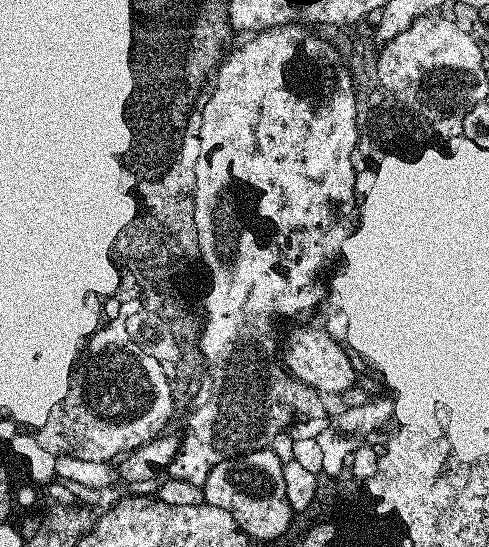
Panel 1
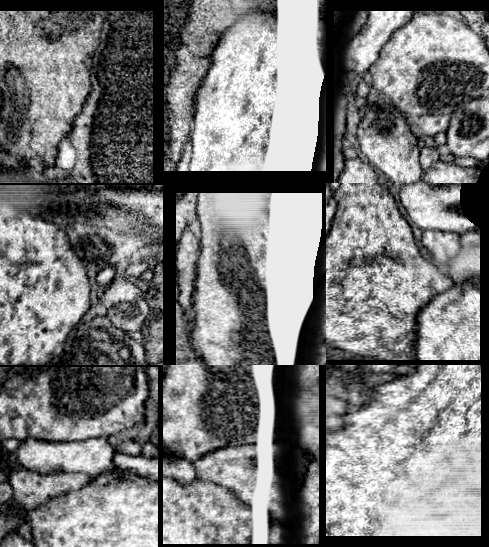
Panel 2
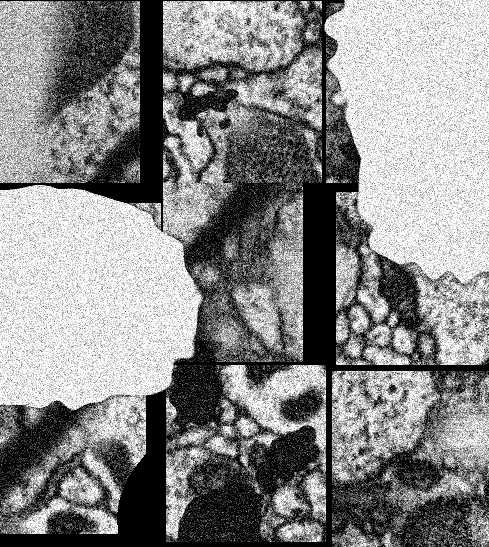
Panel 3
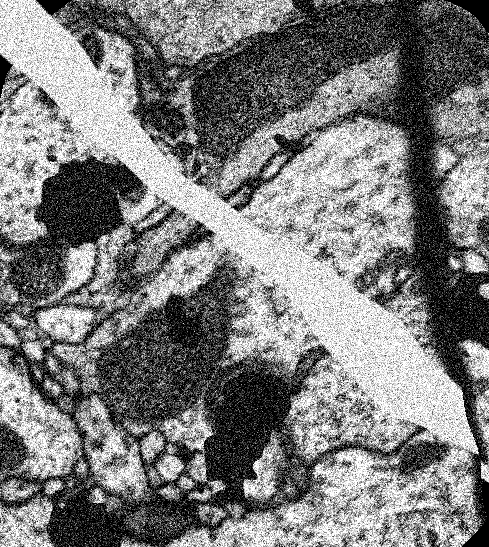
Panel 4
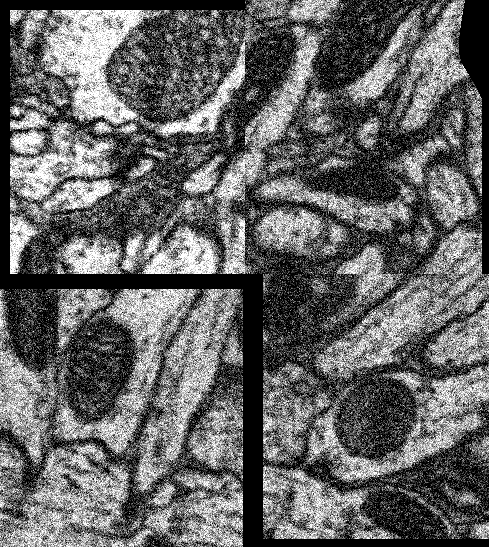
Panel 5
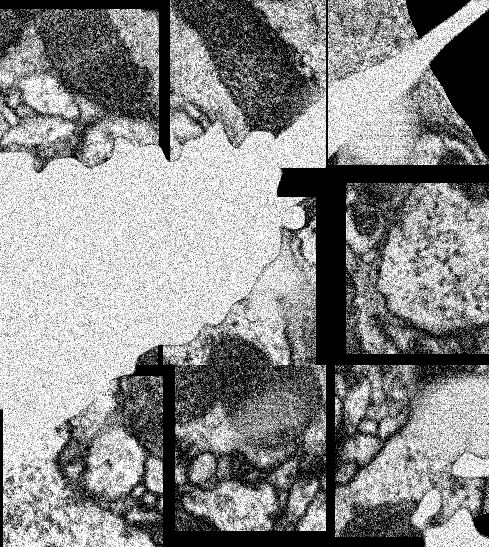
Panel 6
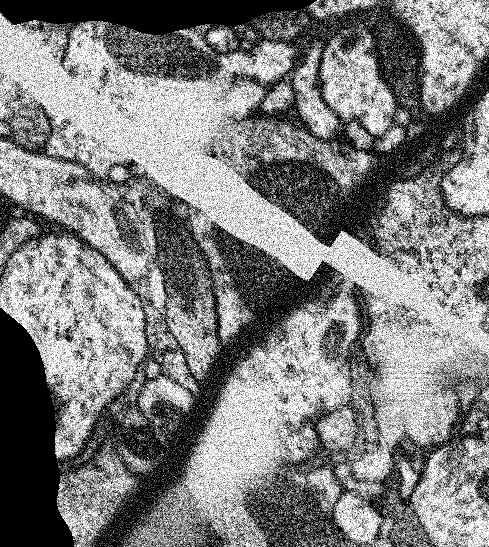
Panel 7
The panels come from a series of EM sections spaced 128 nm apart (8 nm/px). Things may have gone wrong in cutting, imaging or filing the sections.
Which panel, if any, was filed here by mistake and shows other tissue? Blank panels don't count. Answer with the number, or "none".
5

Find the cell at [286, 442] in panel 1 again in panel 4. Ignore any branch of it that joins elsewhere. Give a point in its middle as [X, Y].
[152, 445]

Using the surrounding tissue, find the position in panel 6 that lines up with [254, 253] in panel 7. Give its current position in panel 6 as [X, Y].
[288, 384]

